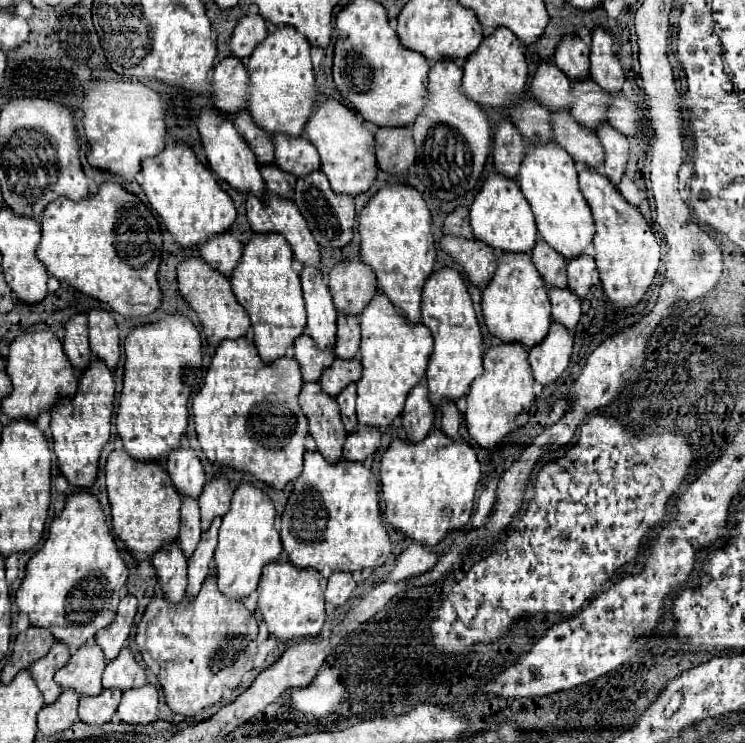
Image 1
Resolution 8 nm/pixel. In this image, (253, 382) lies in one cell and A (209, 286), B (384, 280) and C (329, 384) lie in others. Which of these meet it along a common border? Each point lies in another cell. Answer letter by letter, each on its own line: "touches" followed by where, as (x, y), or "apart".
A: touches (230, 338)
B: apart
C: apart

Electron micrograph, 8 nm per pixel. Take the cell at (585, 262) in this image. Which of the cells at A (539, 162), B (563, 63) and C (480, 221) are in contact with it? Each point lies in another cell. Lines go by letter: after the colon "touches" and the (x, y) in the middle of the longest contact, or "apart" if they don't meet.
A: touches (578, 255)
B: apart
C: apart

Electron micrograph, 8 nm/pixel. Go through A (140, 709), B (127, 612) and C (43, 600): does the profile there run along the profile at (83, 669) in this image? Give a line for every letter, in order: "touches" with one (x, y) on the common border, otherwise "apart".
A: apart
B: touches (101, 648)
C: touches (84, 643)

